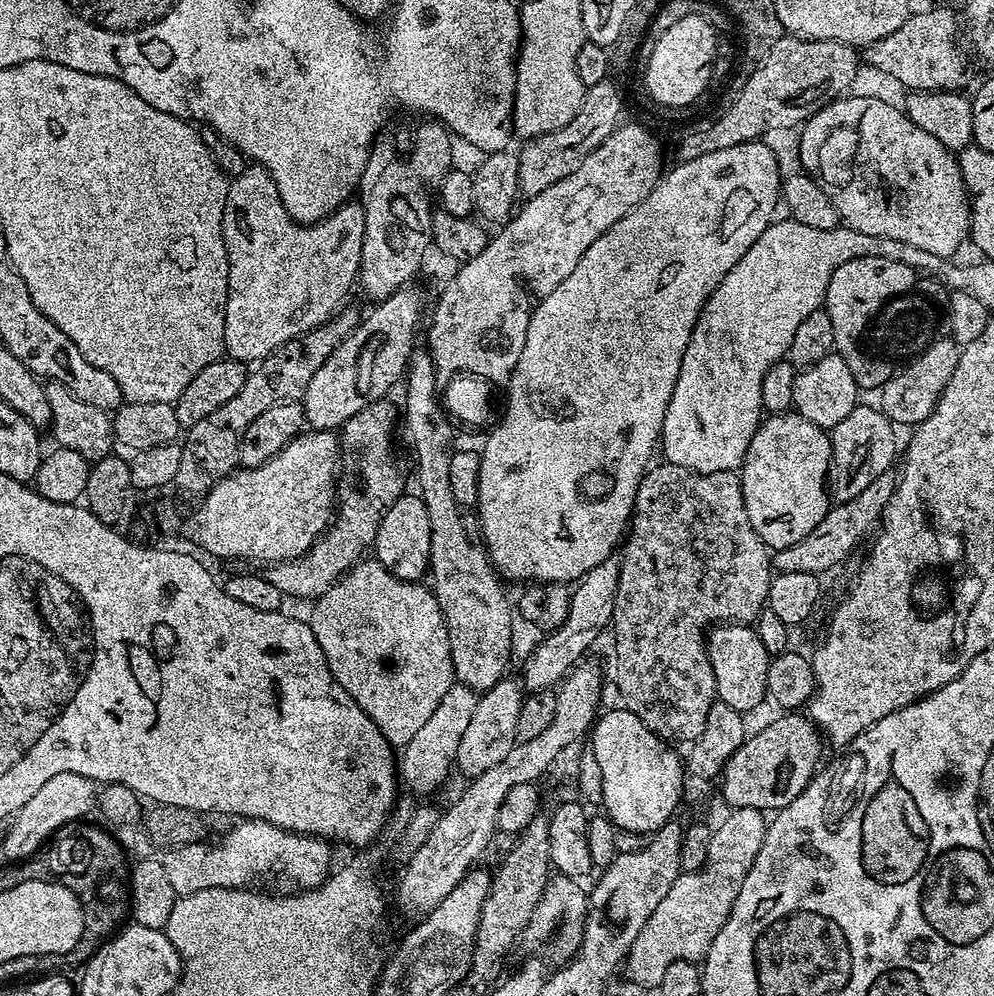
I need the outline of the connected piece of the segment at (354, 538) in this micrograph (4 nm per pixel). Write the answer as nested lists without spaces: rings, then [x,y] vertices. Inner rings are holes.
[[[391,399],[376,400],[370,406],[366,406],[354,418],[350,418],[339,429],[340,442],[340,467],[336,482],[336,506],[334,519],[328,525],[323,536],[314,541],[312,549],[306,556],[300,556],[296,560],[282,560],[263,569],[262,575],[267,580],[274,582],[278,590],[284,595],[297,595],[315,601],[326,589],[335,584],[345,572],[351,570],[354,565],[365,555],[364,552],[376,543],[378,526],[382,526],[382,518],[386,518],[386,510],[398,502],[400,496],[405,495],[404,480],[396,469],[396,452],[392,449],[392,431],[398,428],[398,408],[391,404]]]

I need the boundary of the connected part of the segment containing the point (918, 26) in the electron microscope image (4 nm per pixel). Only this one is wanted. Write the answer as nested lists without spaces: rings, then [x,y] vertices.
[[[948,8],[913,11],[894,34],[886,34],[886,38],[878,38],[878,42],[867,45],[862,60],[874,71],[897,80],[909,93],[951,94],[965,87],[964,79],[968,76],[968,60],[962,44],[960,49],[956,41],[956,32],[958,36],[958,16]]]

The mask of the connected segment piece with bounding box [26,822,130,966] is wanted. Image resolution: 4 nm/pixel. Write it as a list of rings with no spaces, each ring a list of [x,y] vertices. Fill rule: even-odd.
[[[88,823],[62,826],[48,841],[46,850],[41,851],[38,858],[29,859],[26,864],[32,871],[29,872],[31,879],[55,880],[80,897],[84,905],[84,936],[66,957],[67,963],[77,966],[88,963],[101,943],[107,941],[125,923],[130,912],[130,860],[124,857],[119,842],[110,833]]]

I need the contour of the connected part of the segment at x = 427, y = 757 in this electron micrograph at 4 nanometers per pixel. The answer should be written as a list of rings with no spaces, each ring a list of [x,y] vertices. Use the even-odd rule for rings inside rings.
[[[459,682],[452,683],[442,702],[438,702],[434,714],[430,714],[430,719],[414,733],[414,738],[410,738],[410,742],[403,745],[398,762],[403,783],[404,780],[408,783],[410,791],[424,796],[427,792],[434,792],[443,786],[444,775],[450,770],[453,771],[458,742],[462,734],[466,734],[466,726],[470,726],[470,717],[474,714],[477,699],[478,694],[474,689]]]

